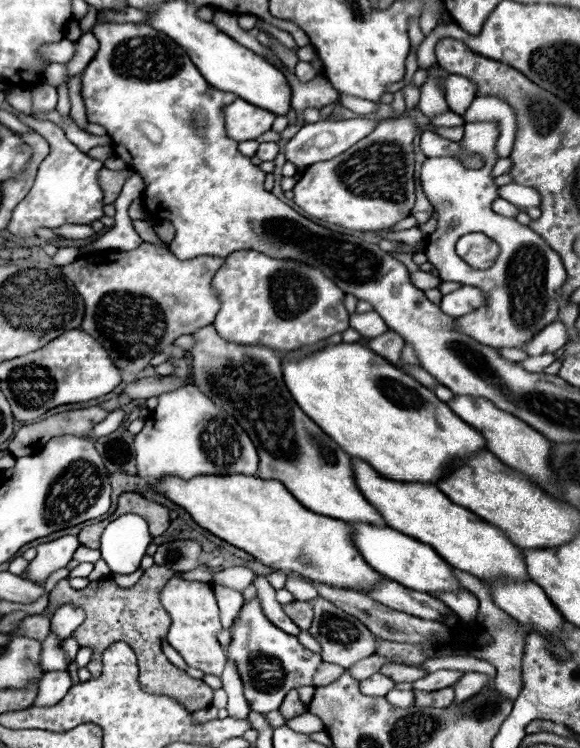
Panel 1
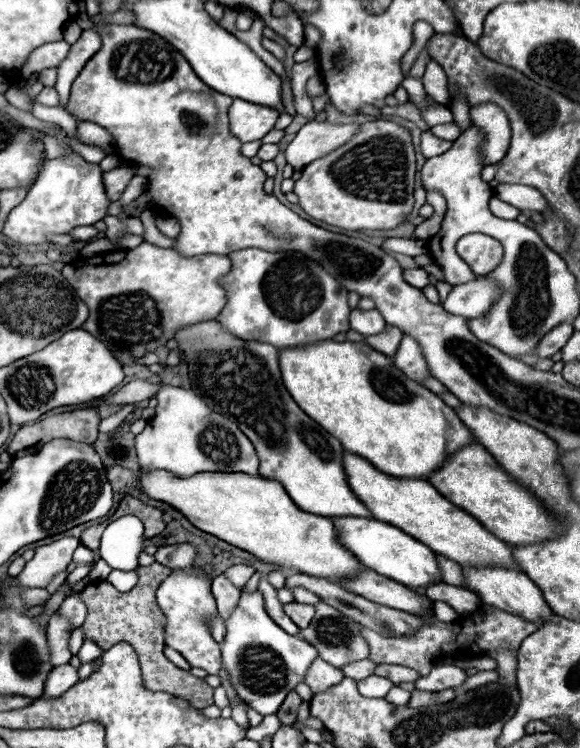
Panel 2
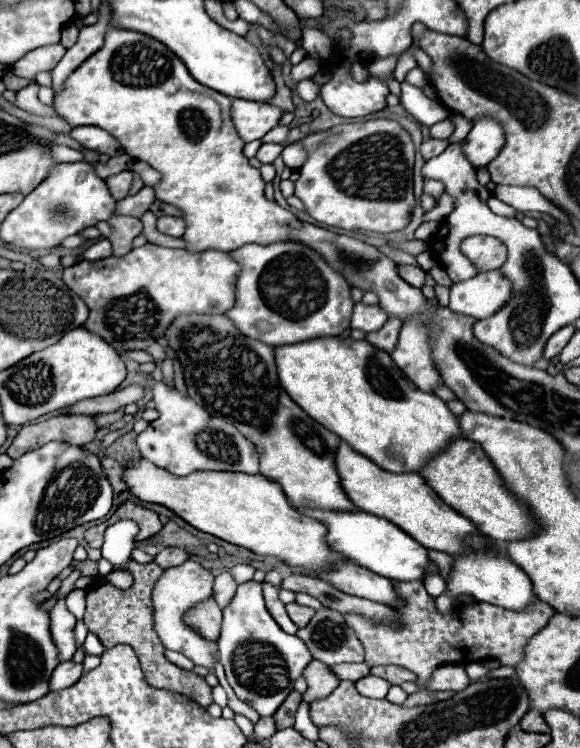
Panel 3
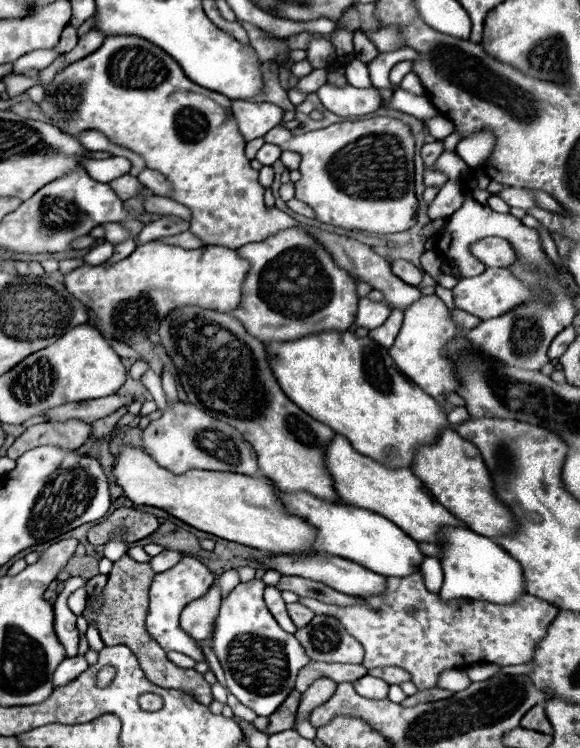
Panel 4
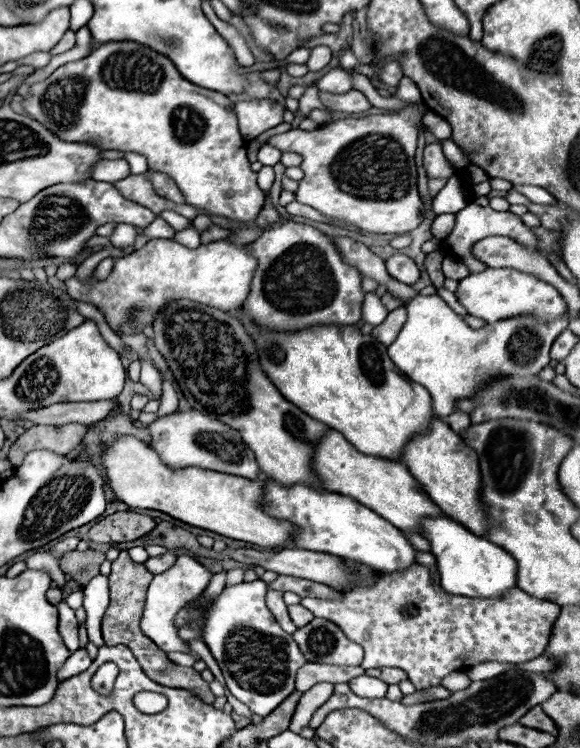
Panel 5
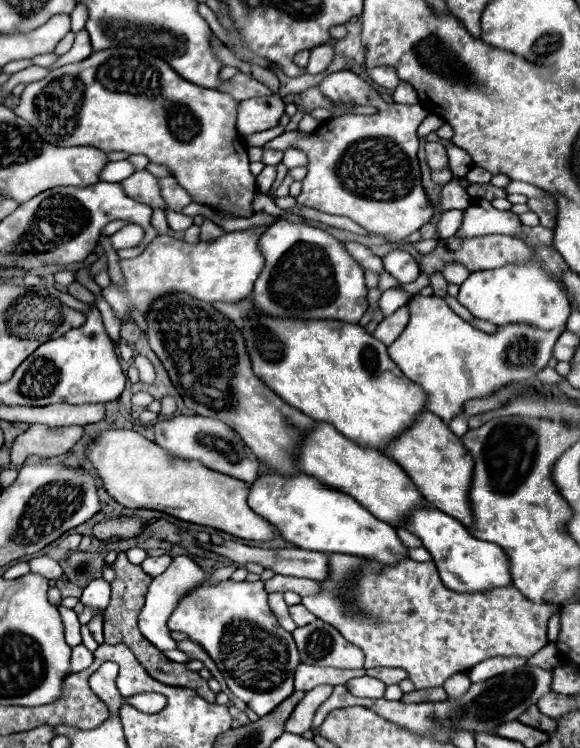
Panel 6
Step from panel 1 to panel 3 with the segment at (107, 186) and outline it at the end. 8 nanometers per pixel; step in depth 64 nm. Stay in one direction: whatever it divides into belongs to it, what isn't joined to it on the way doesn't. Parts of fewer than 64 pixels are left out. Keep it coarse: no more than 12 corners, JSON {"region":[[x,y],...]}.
{"region":[[120,172],[106,180],[116,200],[130,194],[132,172]]}

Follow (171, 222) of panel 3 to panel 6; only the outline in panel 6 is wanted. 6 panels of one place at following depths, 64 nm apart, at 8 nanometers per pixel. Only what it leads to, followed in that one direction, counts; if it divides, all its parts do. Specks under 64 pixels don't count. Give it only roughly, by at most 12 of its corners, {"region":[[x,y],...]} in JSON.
{"region":[[154,210],[152,226],[160,234],[170,234],[166,212]]}

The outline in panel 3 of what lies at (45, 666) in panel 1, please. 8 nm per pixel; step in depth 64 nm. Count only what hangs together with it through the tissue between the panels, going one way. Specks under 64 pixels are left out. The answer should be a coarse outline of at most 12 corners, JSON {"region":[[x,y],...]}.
{"region":[[64,598],[50,610],[50,632],[60,660],[76,652],[76,618]]}

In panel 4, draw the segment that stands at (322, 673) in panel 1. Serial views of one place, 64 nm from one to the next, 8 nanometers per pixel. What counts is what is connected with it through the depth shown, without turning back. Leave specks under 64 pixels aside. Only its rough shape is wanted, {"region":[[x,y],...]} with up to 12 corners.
{"region":[[316,680],[298,706],[296,724],[310,718],[312,710],[324,704],[334,692],[336,682]]}

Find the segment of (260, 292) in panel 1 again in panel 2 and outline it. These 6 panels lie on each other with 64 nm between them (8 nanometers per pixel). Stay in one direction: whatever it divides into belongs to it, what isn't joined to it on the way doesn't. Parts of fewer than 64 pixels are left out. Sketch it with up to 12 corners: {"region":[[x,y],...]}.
{"region":[[300,252],[228,254],[218,322],[278,350],[348,332],[348,290]]}

